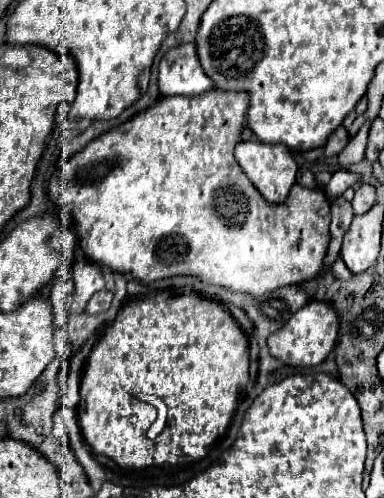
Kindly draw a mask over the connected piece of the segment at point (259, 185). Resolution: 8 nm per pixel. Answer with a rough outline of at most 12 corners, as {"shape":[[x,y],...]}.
{"shape":[[246,140],[236,146],[244,174],[280,204],[298,166],[284,144]]}

